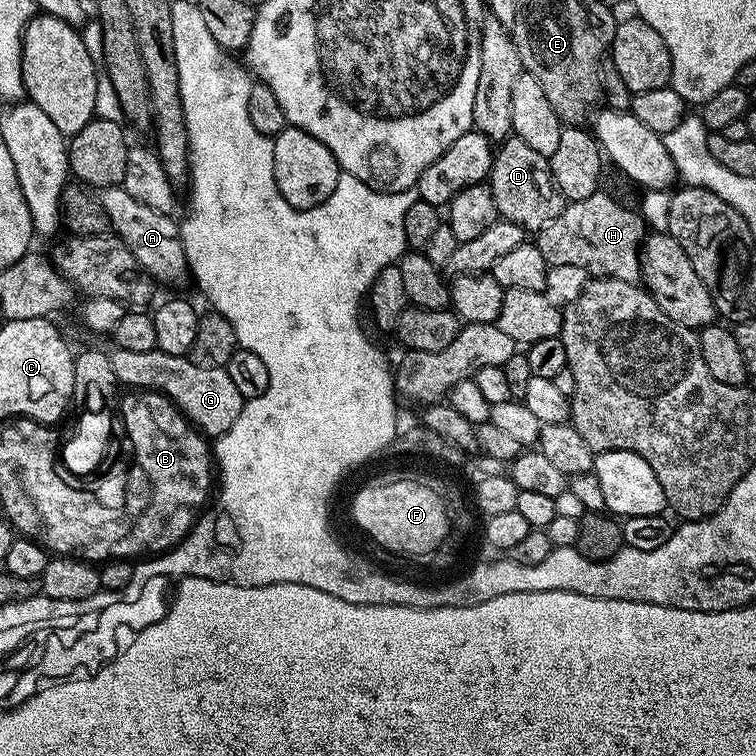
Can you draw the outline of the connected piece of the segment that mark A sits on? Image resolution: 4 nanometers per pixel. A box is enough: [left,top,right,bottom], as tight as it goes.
[98,186,189,284]

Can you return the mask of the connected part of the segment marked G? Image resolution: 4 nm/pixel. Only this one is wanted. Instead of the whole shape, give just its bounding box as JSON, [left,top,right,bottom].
[108,347,245,438]

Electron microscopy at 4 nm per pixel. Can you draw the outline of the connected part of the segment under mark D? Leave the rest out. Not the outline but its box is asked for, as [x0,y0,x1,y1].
[490,134,566,234]

